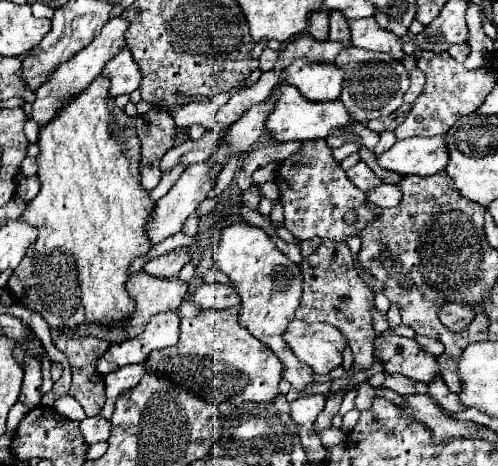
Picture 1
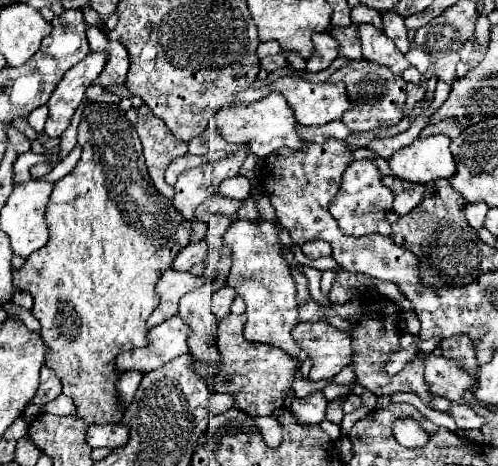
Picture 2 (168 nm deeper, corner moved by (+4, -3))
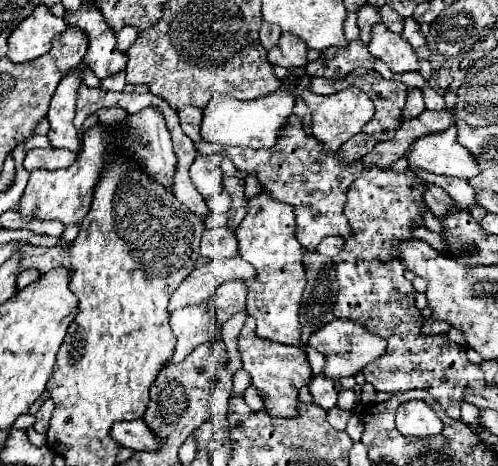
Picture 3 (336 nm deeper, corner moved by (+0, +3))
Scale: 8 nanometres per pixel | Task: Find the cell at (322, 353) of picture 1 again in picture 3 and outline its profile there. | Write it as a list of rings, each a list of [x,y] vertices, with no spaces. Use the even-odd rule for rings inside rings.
[[[335,318],[333,322],[325,324],[317,332],[313,332],[313,336],[309,338],[309,346],[313,346],[315,350],[319,350],[321,354],[327,356],[325,358],[325,368],[323,368],[323,374],[327,378],[343,378],[343,376],[353,376],[353,374],[361,372],[363,366],[373,362],[377,356],[385,354],[387,344],[381,336],[371,334],[367,328],[363,328],[357,322]]]

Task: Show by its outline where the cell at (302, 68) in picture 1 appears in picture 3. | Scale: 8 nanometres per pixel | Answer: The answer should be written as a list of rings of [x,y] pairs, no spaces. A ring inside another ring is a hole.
[[[349,86],[349,88],[329,94],[329,96],[315,94],[311,88],[303,88],[301,98],[305,100],[305,104],[311,110],[311,134],[319,142],[323,142],[325,150],[339,150],[339,146],[343,146],[351,136],[359,134],[361,126],[373,118],[371,100],[355,86]]]

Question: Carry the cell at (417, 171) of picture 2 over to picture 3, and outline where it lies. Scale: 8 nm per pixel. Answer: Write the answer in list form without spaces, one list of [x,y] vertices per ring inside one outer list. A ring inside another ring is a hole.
[[[451,126],[445,132],[433,132],[417,138],[405,156],[409,168],[463,180],[469,180],[475,174],[479,174],[475,160],[455,140],[455,136],[457,128]]]

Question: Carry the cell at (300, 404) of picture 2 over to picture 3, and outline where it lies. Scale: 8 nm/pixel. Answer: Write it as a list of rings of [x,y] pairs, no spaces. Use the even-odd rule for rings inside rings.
[[[323,374],[315,376],[313,382],[309,384],[309,392],[313,396],[313,402],[321,406],[323,410],[331,410],[337,402],[337,392],[341,390],[341,384],[337,380],[331,380]]]

